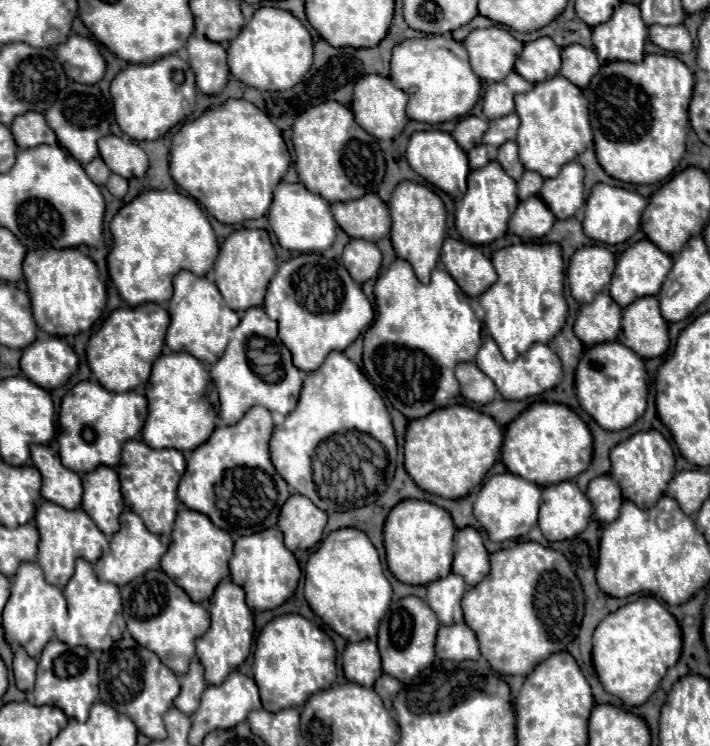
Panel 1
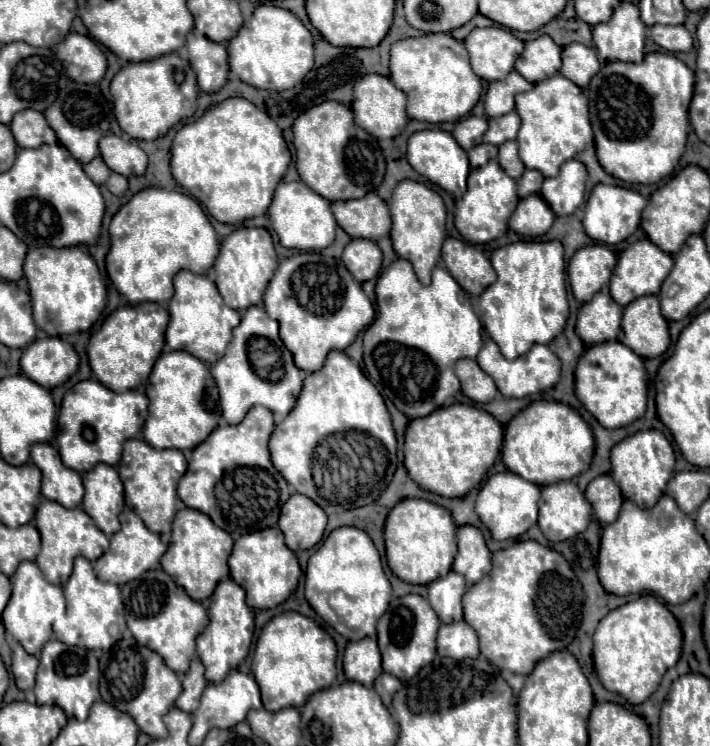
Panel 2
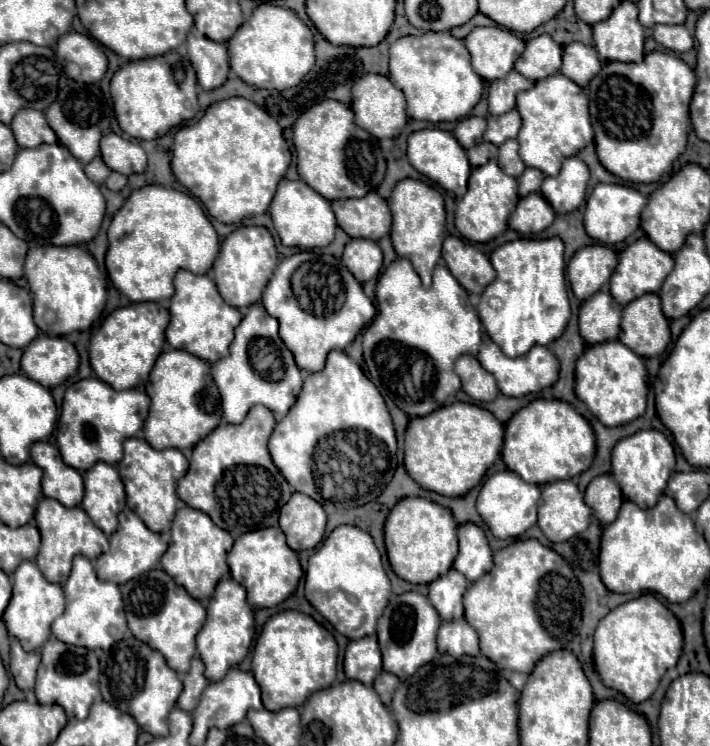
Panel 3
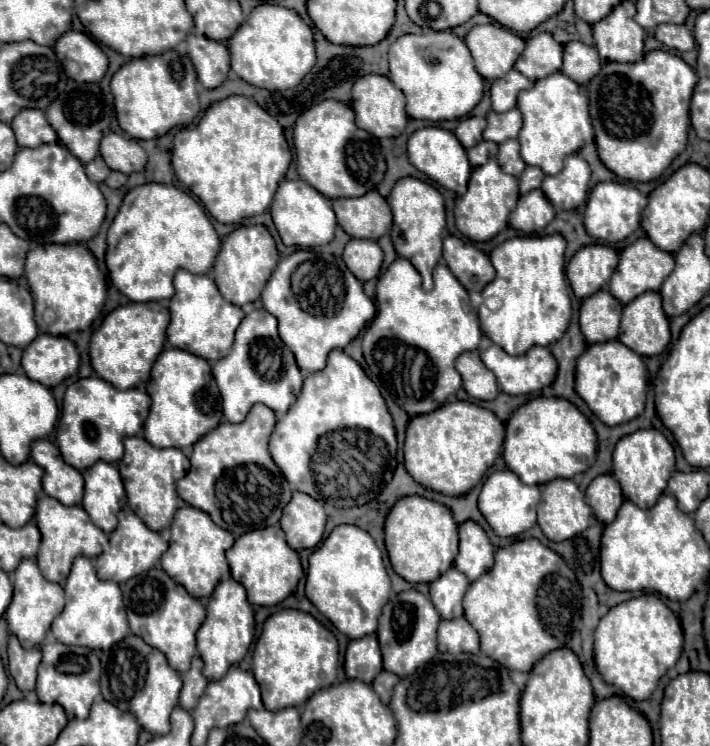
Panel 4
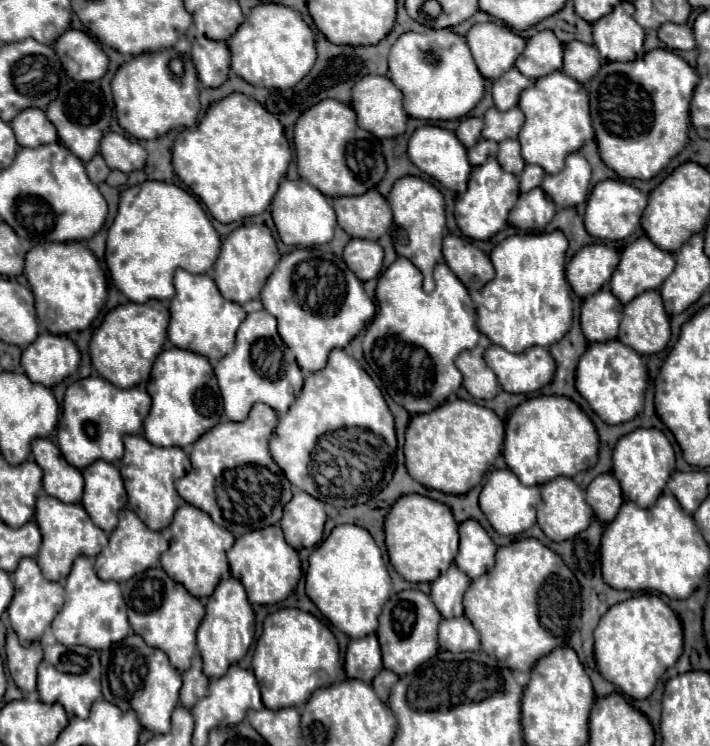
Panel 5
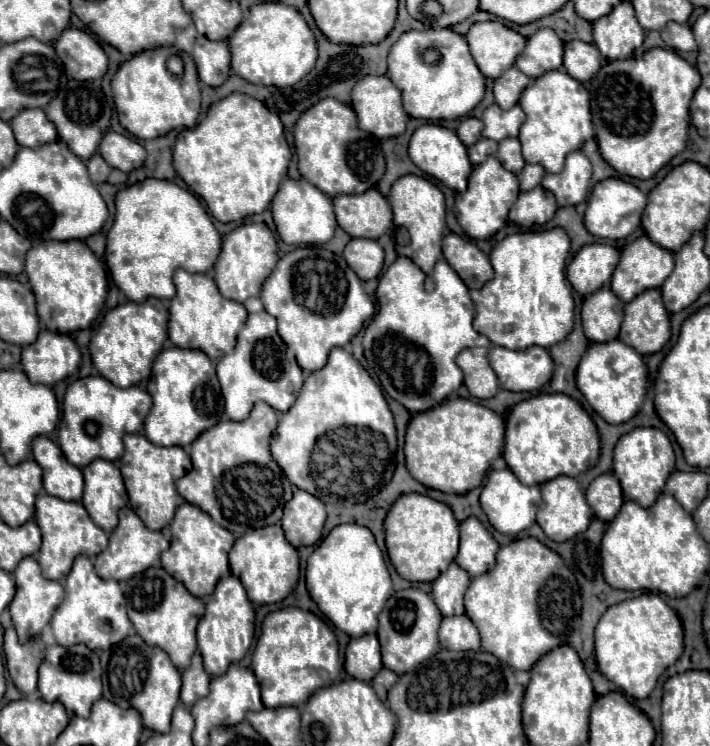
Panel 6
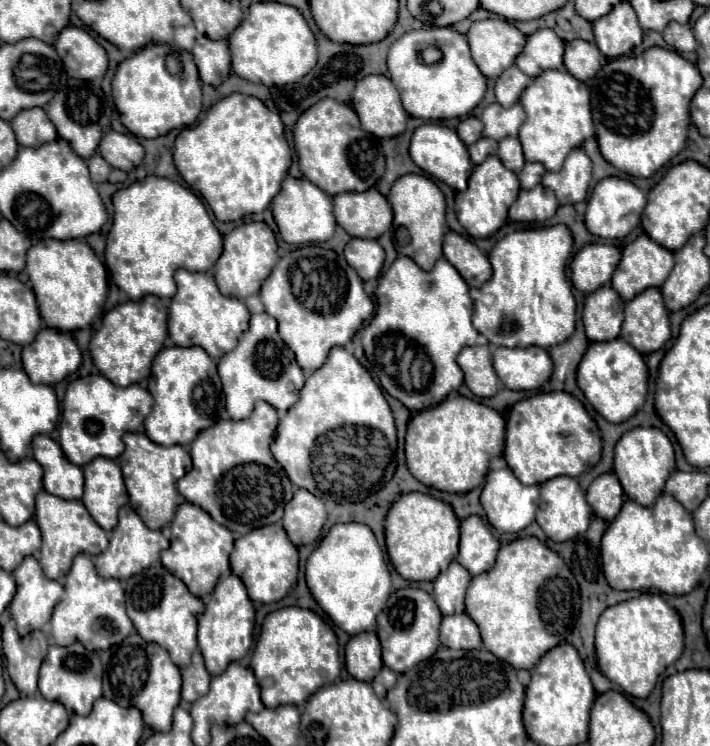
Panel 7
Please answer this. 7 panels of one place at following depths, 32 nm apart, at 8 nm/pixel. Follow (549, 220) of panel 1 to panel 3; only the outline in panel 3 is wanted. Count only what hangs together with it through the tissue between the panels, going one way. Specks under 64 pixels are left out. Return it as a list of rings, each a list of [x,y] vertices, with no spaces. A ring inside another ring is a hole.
[[[530,192],[528,196],[520,198],[516,210],[512,212],[508,226],[516,232],[522,232],[526,236],[540,234],[546,230],[554,220],[554,210],[548,204],[548,200],[542,196],[542,192]]]

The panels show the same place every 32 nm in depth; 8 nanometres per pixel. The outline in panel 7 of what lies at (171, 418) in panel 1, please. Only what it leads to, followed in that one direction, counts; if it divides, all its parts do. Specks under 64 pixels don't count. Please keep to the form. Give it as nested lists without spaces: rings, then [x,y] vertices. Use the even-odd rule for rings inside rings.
[[[170,346],[160,350],[152,364],[148,390],[154,398],[154,406],[144,420],[146,436],[162,446],[190,444],[200,430],[220,420],[226,406],[216,362],[200,346]]]

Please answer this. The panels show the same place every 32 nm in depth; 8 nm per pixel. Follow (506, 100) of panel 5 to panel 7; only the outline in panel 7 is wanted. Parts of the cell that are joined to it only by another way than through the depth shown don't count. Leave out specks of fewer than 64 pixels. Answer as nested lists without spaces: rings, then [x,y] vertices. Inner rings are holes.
[[[512,66],[508,70],[504,70],[498,78],[496,78],[496,100],[508,108],[512,104],[518,102],[522,90],[530,84],[530,76],[526,76],[518,66]]]

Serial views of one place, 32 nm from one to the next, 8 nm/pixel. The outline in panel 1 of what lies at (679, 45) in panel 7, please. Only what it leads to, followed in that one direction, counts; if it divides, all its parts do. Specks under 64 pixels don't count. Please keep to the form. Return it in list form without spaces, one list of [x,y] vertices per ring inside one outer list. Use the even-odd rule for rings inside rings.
[[[650,26],[650,40],[668,52],[690,52],[692,50],[692,36],[690,32],[678,26]]]

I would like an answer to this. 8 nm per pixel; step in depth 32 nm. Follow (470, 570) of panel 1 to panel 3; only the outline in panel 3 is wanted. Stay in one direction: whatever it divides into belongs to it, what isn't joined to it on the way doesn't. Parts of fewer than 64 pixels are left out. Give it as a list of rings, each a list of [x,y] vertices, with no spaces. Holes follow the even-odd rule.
[[[472,522],[458,526],[460,552],[454,560],[454,568],[468,576],[468,582],[478,580],[492,568],[492,548],[488,546],[486,534]]]

